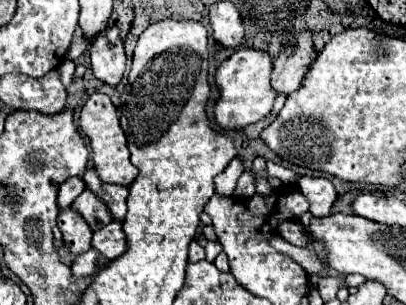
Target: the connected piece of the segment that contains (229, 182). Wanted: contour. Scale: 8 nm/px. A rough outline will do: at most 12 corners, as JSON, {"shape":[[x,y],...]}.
{"shape":[[241,160],[231,164],[213,180],[215,194],[231,196],[243,172]]}

